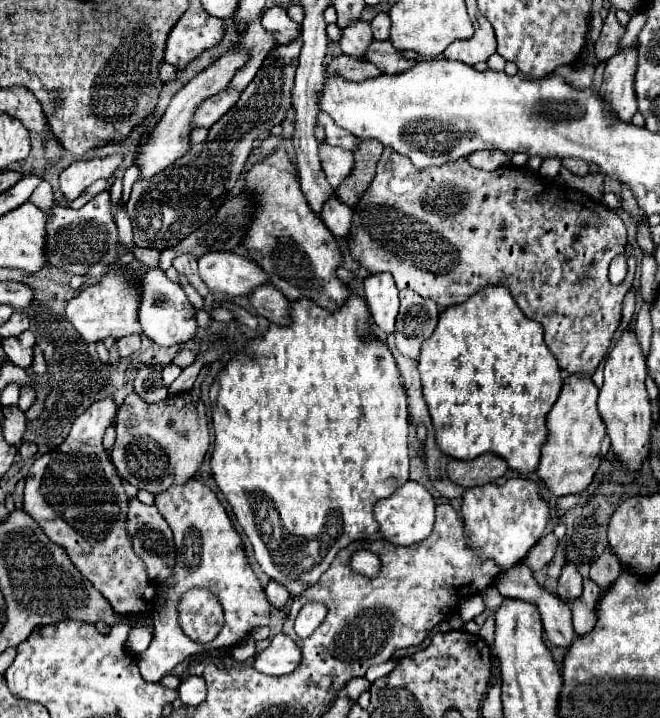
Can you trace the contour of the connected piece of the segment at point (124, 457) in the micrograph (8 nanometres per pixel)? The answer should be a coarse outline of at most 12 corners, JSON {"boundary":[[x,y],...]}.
{"boundary":[[191,393],[115,417],[111,461],[151,495],[183,485],[209,449]]}

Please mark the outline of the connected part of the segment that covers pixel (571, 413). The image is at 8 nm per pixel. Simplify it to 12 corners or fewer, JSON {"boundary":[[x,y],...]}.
{"boundary":[[571,375],[547,415],[537,475],[555,497],[591,485],[611,441],[599,389]]}

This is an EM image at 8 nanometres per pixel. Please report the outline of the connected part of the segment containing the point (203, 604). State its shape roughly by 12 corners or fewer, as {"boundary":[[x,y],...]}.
{"boundary":[[207,589],[179,601],[179,627],[209,643],[223,627],[223,607]]}

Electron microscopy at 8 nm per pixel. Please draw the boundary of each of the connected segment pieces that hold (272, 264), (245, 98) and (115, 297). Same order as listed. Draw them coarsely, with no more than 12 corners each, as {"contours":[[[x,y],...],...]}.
{"contours":[[[287,153],[251,167],[243,245],[291,301],[339,309],[343,255]],[[301,37],[279,45],[209,137],[127,201],[137,247],[169,249],[235,189],[281,125]],[[133,259],[73,297],[67,319],[87,343],[139,329]]]}

